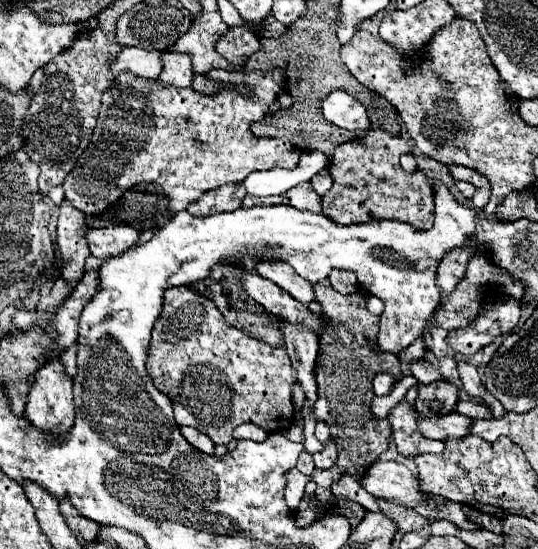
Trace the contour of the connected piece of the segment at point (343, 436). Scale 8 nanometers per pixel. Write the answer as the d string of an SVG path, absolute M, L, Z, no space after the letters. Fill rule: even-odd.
M314 284L316 302L322 304L324 328L320 332L320 348L316 358L316 384L318 402L314 404L316 420L330 426L330 434L338 446L338 466L329 470L315 468L311 479L320 487L330 488L342 474L362 478L366 470L378 460L390 444L390 424L388 420L374 420L370 412L372 378L378 372L400 374L400 362L390 352L378 352L378 316L372 316L366 308L366 300L360 292L342 296L332 286ZM350 424L350 426L348 426Z

